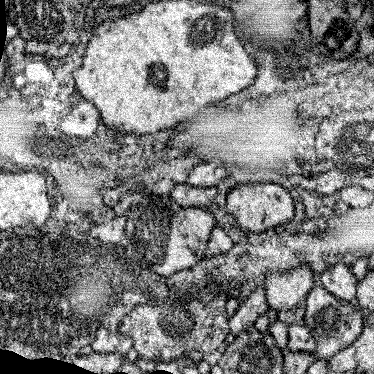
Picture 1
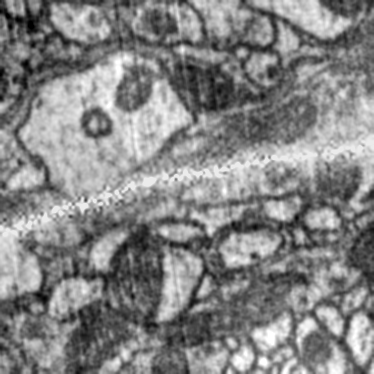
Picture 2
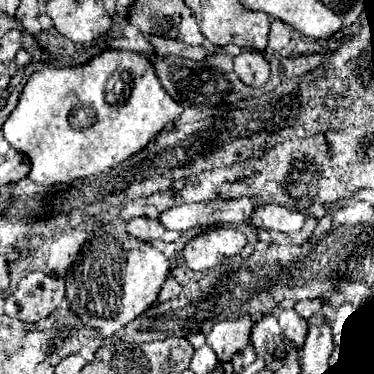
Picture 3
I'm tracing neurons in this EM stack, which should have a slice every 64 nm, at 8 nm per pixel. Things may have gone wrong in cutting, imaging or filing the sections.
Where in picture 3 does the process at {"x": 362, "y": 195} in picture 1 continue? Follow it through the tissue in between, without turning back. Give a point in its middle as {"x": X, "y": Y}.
{"x": 269, "y": 217}

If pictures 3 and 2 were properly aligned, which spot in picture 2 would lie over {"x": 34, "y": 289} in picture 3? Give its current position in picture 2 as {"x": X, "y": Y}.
{"x": 71, "y": 293}

